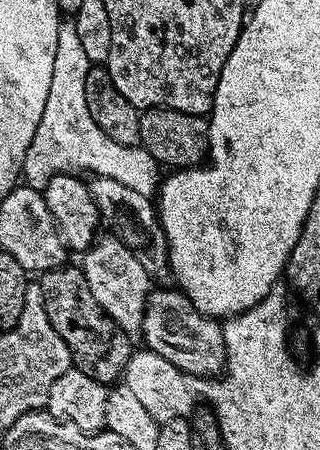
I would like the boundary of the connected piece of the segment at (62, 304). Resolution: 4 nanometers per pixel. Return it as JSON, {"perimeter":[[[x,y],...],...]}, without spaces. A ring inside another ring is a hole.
{"perimeter":[[[67,263],[58,269],[49,269],[41,274],[40,284],[44,295],[44,311],[48,311],[48,319],[52,319],[56,335],[68,343],[73,368],[84,371],[84,375],[104,386],[117,382],[126,372],[132,352],[132,337],[106,314],[100,303],[96,303],[96,295],[92,295],[92,287],[88,287],[88,279],[81,268],[77,264]]]}

